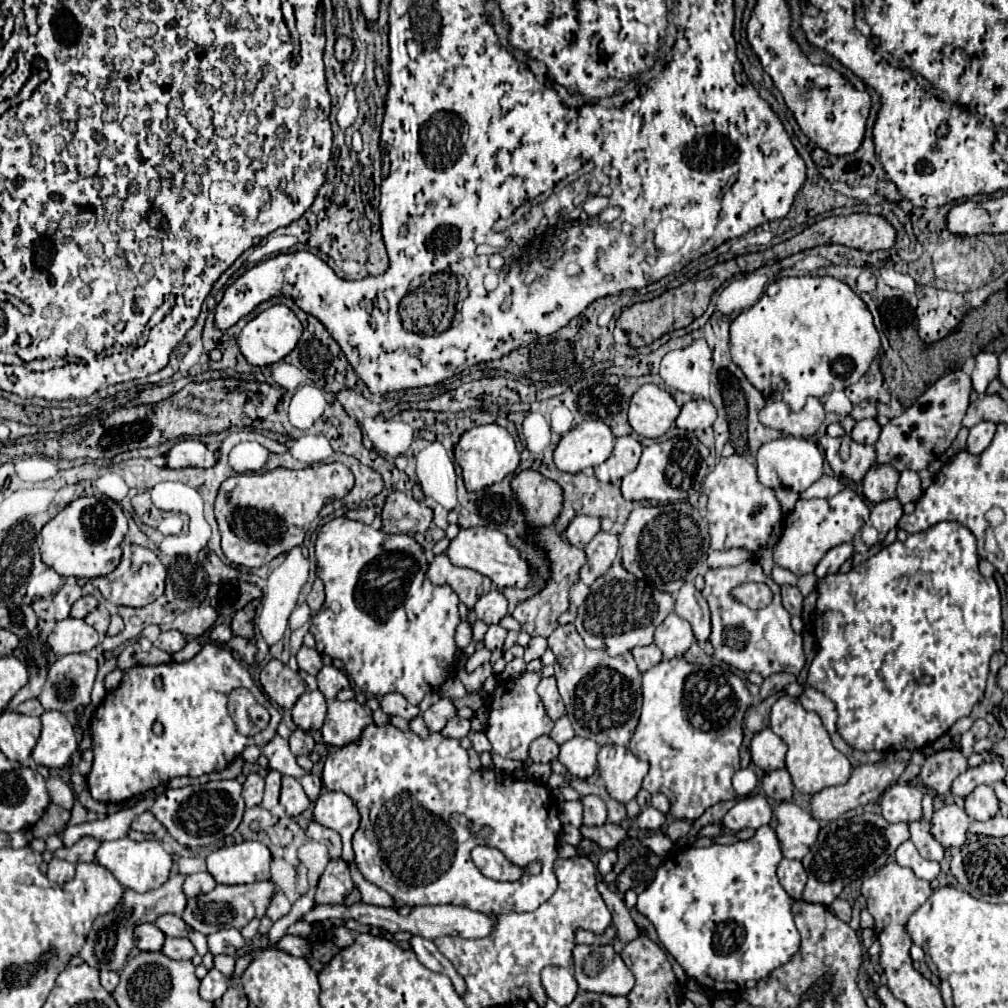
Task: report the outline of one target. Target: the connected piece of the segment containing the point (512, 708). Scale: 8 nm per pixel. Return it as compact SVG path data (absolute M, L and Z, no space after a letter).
M524 672L516 680L502 680L502 682L498 682L496 688L492 690L490 700L486 704L488 724L484 728L484 734L490 740L492 750L496 754L500 754L504 758L526 762L528 760L528 746L530 746L530 742L536 740L538 736L550 734L554 722L544 712L542 700L536 694L538 684L540 684L540 674L538 672Z

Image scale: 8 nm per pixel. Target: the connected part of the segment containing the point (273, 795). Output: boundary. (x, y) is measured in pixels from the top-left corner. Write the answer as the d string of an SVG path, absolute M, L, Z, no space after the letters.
M270 770L268 776L266 776L266 792L264 792L264 800L262 800L262 806L266 810L272 810L276 804L278 804L278 796L280 796L280 774Z

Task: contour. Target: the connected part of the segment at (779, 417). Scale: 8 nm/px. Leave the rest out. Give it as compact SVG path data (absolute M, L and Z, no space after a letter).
M808 398L806 406L800 412L792 412L790 406L782 400L772 400L760 410L760 422L780 432L808 438L824 422L824 408L818 398Z

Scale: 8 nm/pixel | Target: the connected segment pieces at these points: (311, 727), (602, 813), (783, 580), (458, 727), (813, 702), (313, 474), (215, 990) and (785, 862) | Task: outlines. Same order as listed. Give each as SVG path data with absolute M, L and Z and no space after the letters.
M320 690L304 692L292 708L292 718L294 724L306 732L320 730L326 718L326 698L320 694Z
M584 796L582 804L586 826L600 826L606 822L606 804L598 796Z
M774 566L774 570L772 570L772 580L776 582L776 584L796 584L796 580L798 580L798 576L796 574L792 574L792 572L788 572L786 568L780 568L780 566Z
M454 716L446 726L444 726L444 730L440 732L442 736L448 736L448 738L464 738L466 734L470 732L470 720L464 720L464 718L460 718L460 716Z
M804 686L798 700L806 710L814 710L822 718L822 724L830 734L836 730L836 708L824 694L820 694L810 686Z
M334 462L304 470L274 468L264 474L244 472L224 480L216 496L214 512L222 534L224 556L246 568L260 568L278 554L300 546L308 526L324 504L344 498L354 484L348 466Z
M212 968L212 970L206 974L206 978L202 980L202 984L200 984L200 996L202 996L204 1000L214 1002L214 1004L220 1002L222 994L224 994L226 990L228 990L228 978L226 978L222 972L218 972L216 968Z
M782 858L782 862L778 864L778 878L782 882L782 886L786 888L786 892L798 900L802 890L804 890L804 884L806 884L806 872L804 872L804 866L800 860L788 860L788 858Z

